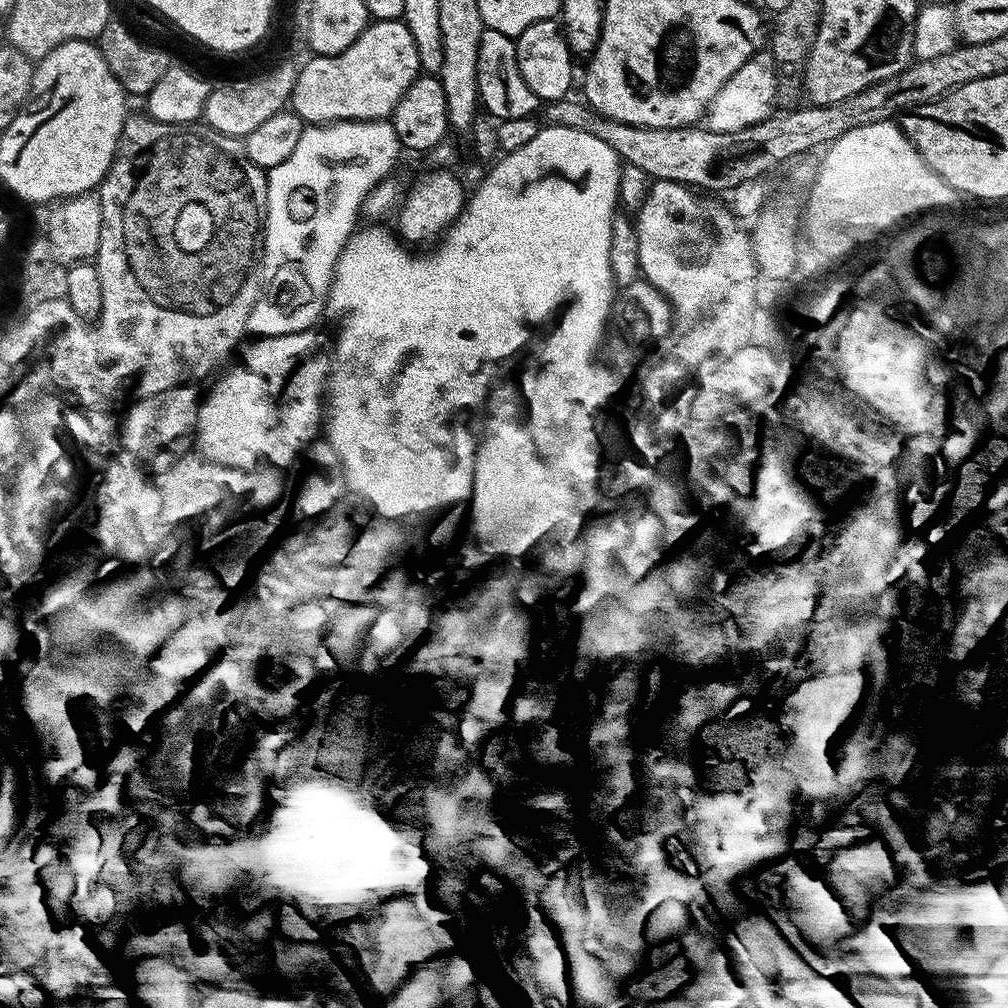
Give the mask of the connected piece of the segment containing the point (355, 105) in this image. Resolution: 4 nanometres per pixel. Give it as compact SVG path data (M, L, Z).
M400 14L373 15L346 46L311 58L305 63L295 99L305 123L391 109L402 86L422 68L418 42Z

